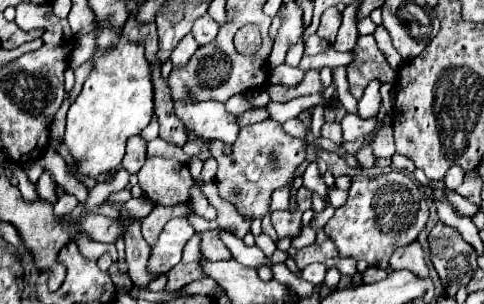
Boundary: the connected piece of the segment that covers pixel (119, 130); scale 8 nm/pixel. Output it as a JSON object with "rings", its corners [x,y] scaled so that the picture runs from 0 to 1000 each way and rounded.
{"rings":[[[200,72],[200,92],[200,164],[192,178],[196,224],[138,368],[138,421],[130,447],[130,474],[155,526],[159,592],[200,592],[209,572],[242,553],[254,526],[262,454],[287,441],[316,382],[316,276],[295,158],[258,132],[221,72]]]}

